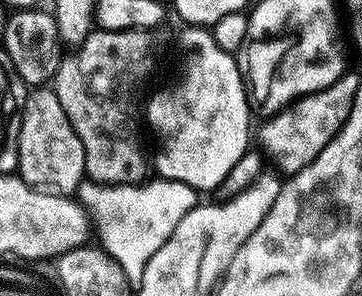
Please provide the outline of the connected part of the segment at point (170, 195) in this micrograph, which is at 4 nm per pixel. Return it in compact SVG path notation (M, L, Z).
M162 178L148 181L142 185L106 185L94 181L80 181L77 189L78 203L88 214L92 227L97 230L100 247L104 248L114 258L133 256L133 244L145 244L141 240L141 232L153 232L155 228L155 246L161 247L177 228L181 218L195 206L196 191L185 183Z

